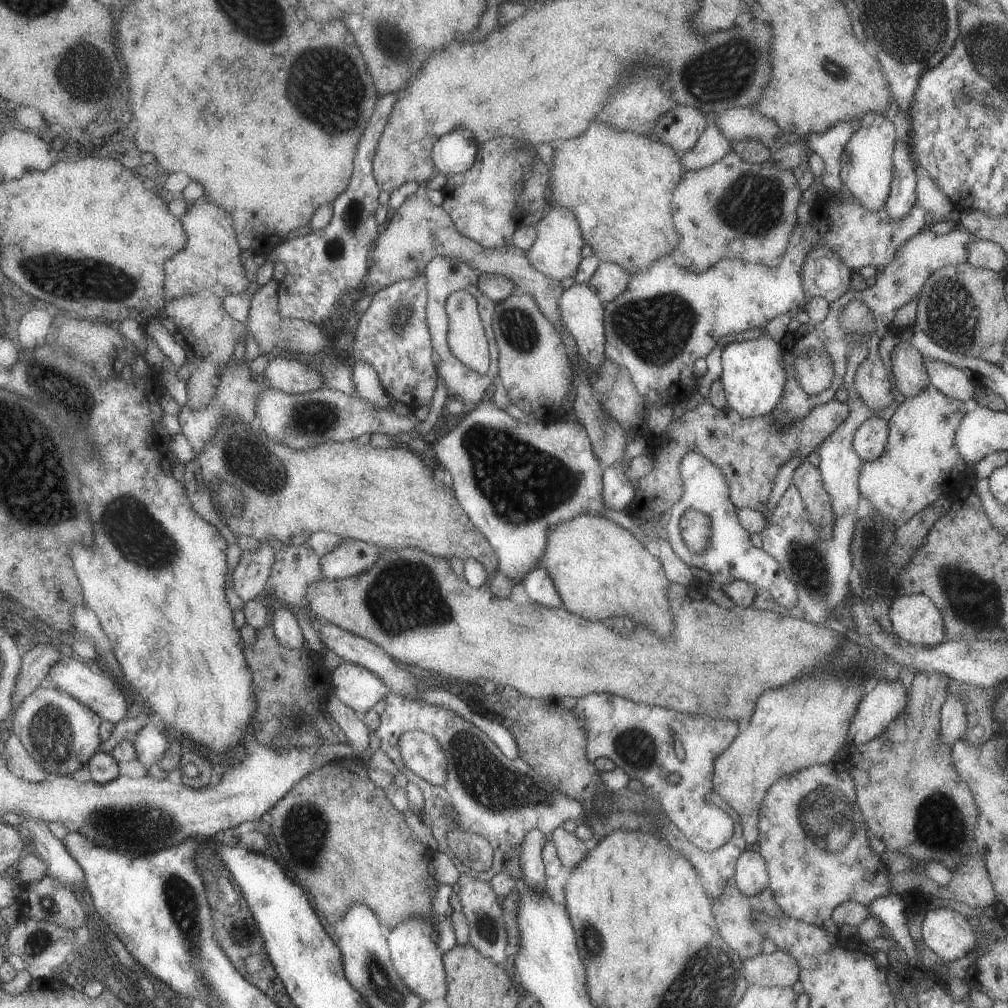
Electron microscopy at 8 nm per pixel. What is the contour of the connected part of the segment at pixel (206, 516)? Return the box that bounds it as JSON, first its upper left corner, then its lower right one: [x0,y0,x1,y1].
[179,458,237,545]

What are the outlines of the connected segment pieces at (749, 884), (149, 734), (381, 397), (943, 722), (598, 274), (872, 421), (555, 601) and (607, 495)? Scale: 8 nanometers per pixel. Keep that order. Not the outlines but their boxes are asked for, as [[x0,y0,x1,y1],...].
[[732,850,768,897],[131,717,168,771],[352,361,391,409],[938,696,966,749],[588,262,630,304],[852,416,888,461],[520,565,562,609],[602,465,634,511]]

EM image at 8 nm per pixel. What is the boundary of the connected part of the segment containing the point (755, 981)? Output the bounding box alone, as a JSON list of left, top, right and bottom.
[743,950,798,987]

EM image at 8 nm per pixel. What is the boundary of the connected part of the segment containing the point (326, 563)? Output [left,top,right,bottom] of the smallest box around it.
[319,539,379,581]

